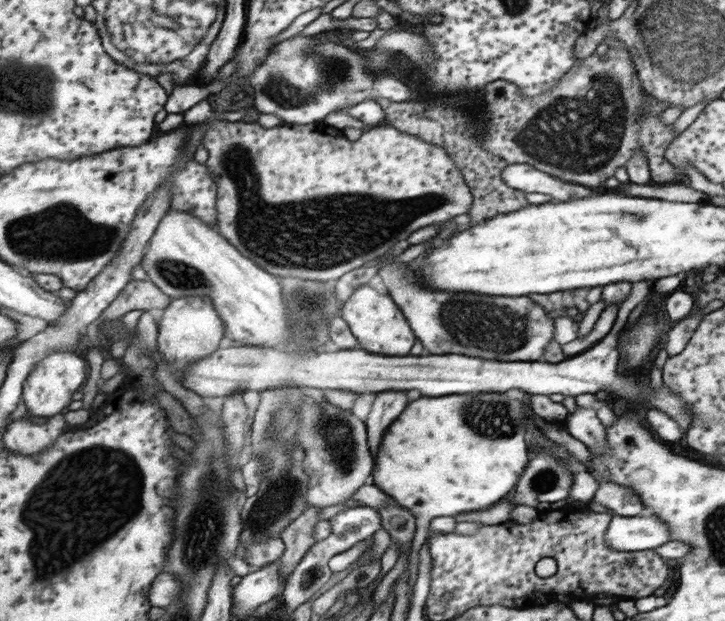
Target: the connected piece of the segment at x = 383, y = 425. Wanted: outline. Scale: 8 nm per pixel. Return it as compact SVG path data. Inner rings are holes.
M385 390L375 394L370 411L365 418L365 426L368 426L369 450L373 458L376 458L377 448L381 444L381 438L387 430L387 426L403 412L407 406L407 398L403 392Z

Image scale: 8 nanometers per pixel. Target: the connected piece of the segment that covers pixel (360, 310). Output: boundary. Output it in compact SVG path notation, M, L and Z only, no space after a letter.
M360 285L354 289L340 308L340 317L347 323L361 349L371 354L405 356L415 342L415 336L405 322L407 319L392 297L381 295L368 285Z

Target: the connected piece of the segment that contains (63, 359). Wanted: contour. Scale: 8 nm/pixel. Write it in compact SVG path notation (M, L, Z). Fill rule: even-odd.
M55 352L43 358L29 374L24 388L24 402L29 414L53 417L61 414L71 402L73 394L82 390L87 380L87 362L72 352Z

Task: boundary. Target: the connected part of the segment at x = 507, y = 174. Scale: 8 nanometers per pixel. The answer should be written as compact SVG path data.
M513 163L502 172L504 182L521 192L539 192L551 196L553 201L569 201L571 199L591 195L589 187L568 183L554 176L545 174L525 163Z

